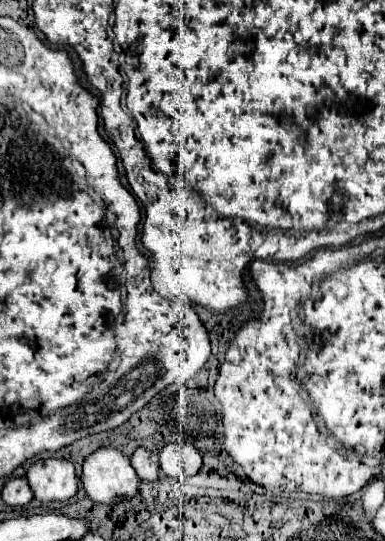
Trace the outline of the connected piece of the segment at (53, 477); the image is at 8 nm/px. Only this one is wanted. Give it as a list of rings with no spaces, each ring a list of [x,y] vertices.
[[[40,459],[28,469],[26,477],[34,497],[42,503],[66,501],[78,491],[76,471],[68,459]]]

